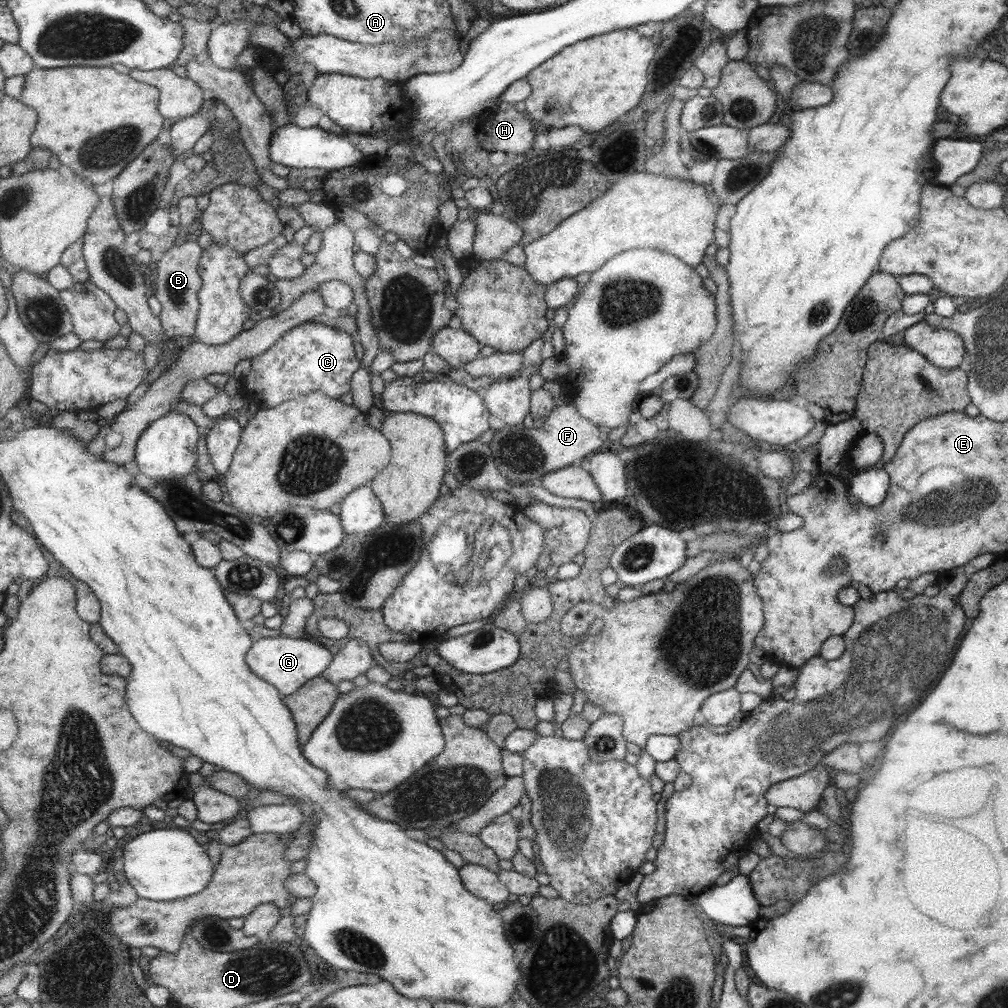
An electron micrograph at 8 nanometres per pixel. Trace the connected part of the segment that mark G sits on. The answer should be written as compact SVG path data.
M262 633L255 638L252 649L247 654L248 665L251 670L276 686L283 696L297 694L306 682L321 677L322 674L332 665L335 654L326 645L319 645L311 638L289 638L284 635L271 637Z

